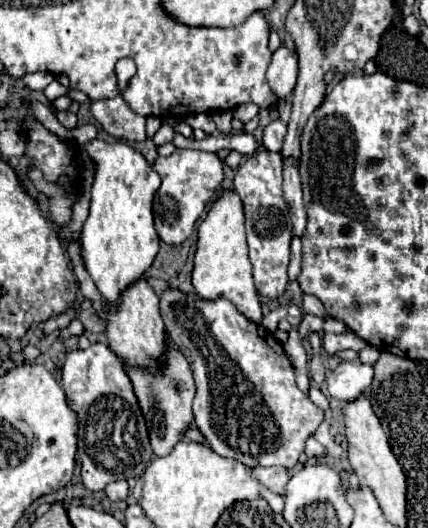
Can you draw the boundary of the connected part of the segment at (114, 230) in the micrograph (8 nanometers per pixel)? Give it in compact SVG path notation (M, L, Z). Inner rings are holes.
M94 139L86 145L86 151L98 163L98 169L96 169L94 185L92 185L92 191L90 191L92 193L90 215L88 215L88 219L82 227L80 253L82 253L84 267L90 273L90 277L94 279L94 283L96 283L100 295L104 297L104 301L118 303L120 295L150 269L150 265L152 265L152 261L158 253L160 239L158 239L158 233L156 233L154 221L152 221L152 199L154 199L156 189L160 187L160 177L146 163L142 153L138 153L136 149L132 149L130 145L126 145L122 141L106 143L106 141Z

